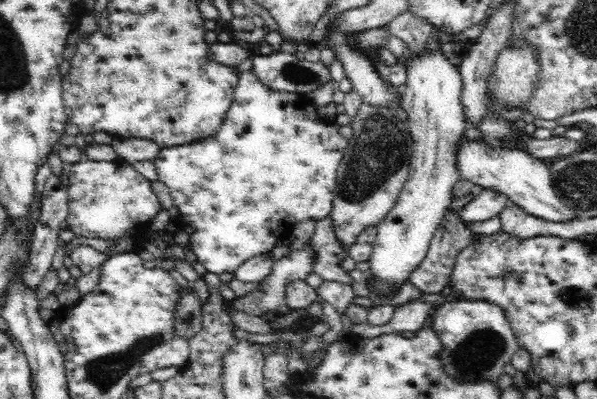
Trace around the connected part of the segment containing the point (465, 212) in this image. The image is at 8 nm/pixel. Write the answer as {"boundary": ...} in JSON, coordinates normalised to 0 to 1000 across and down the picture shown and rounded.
{"boundary":[[[802,474],[792,499],[769,526],[769,544],[781,559],[809,556],[834,539],[848,516],[853,494],[826,474]]]}

